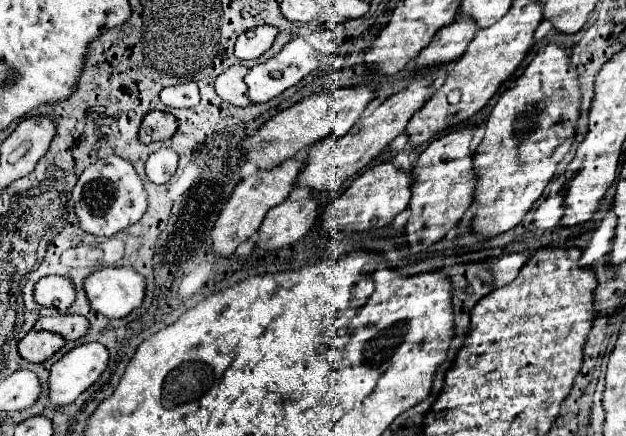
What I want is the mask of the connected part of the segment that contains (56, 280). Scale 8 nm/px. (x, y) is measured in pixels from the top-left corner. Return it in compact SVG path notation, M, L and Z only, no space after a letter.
M64 275L42 277L34 287L34 299L42 307L56 307L58 311L64 311L74 303L74 297L74 283L70 277Z

